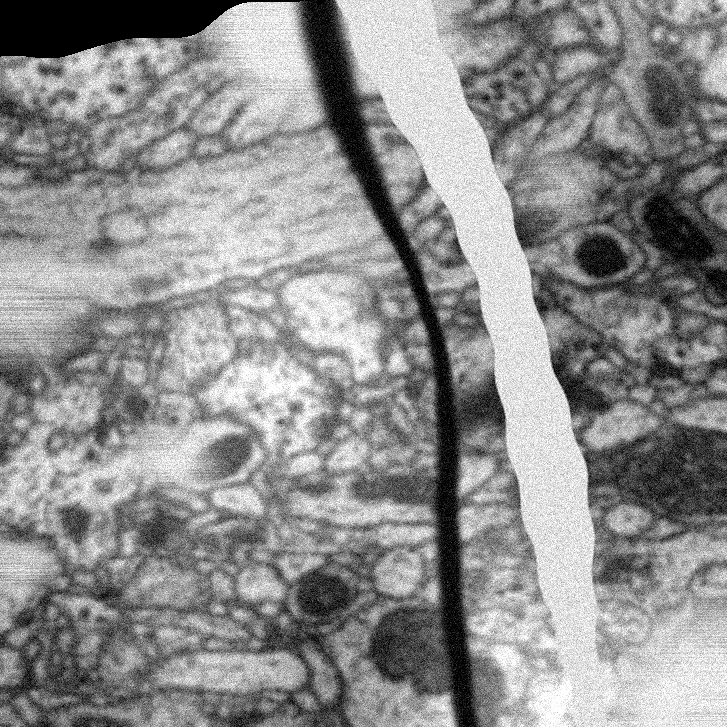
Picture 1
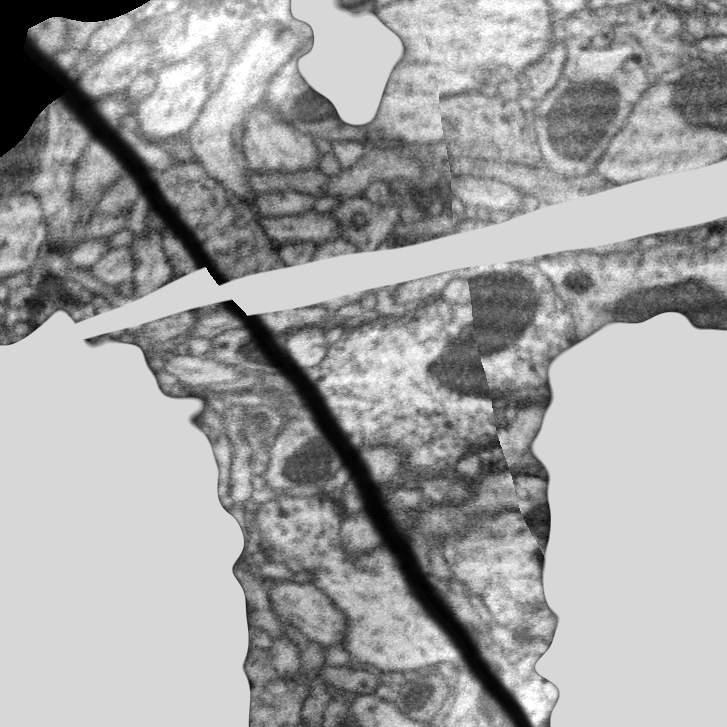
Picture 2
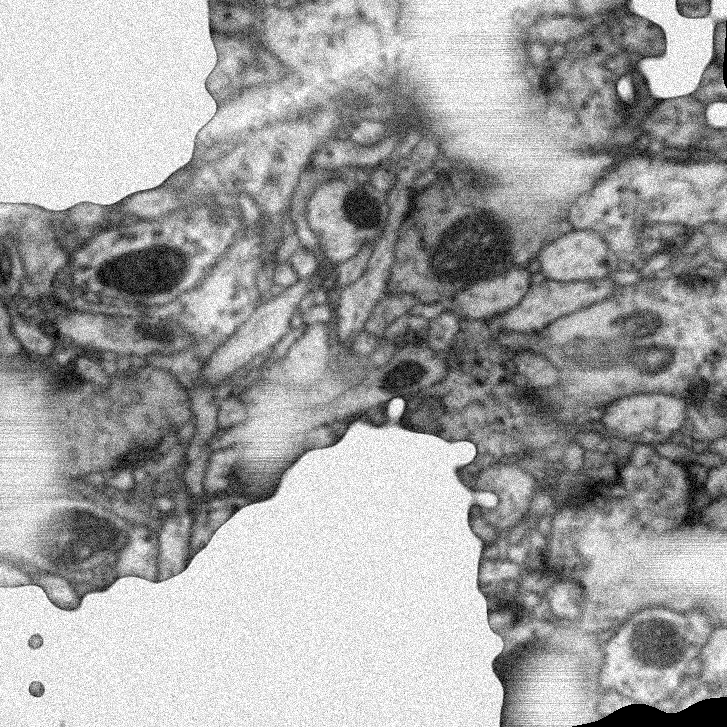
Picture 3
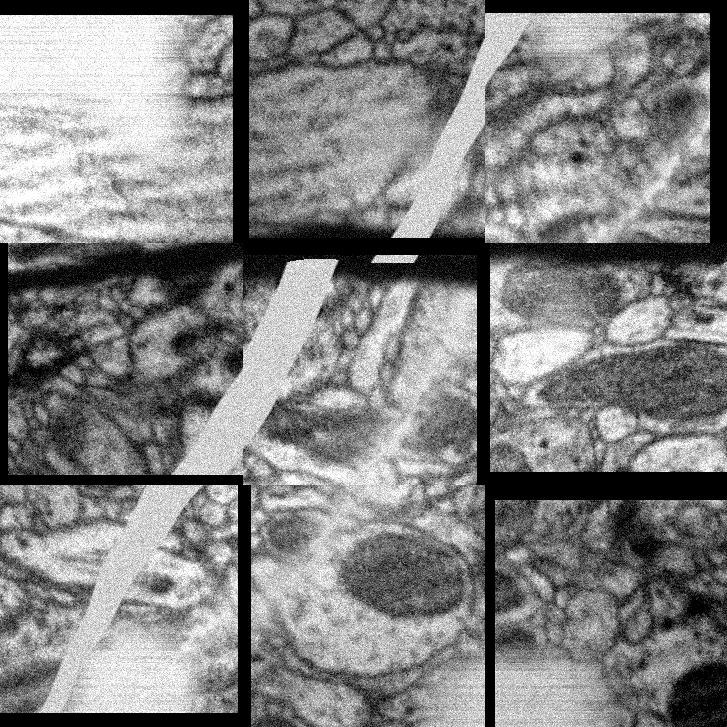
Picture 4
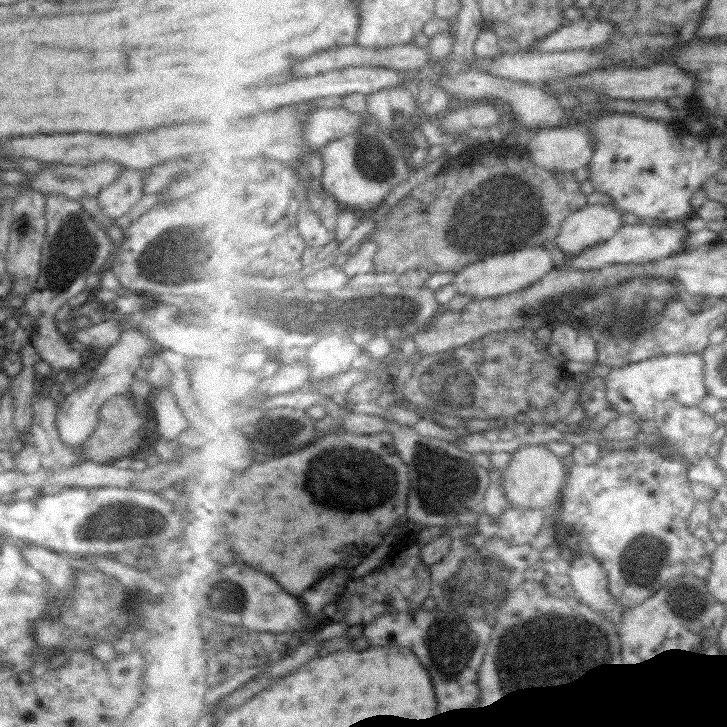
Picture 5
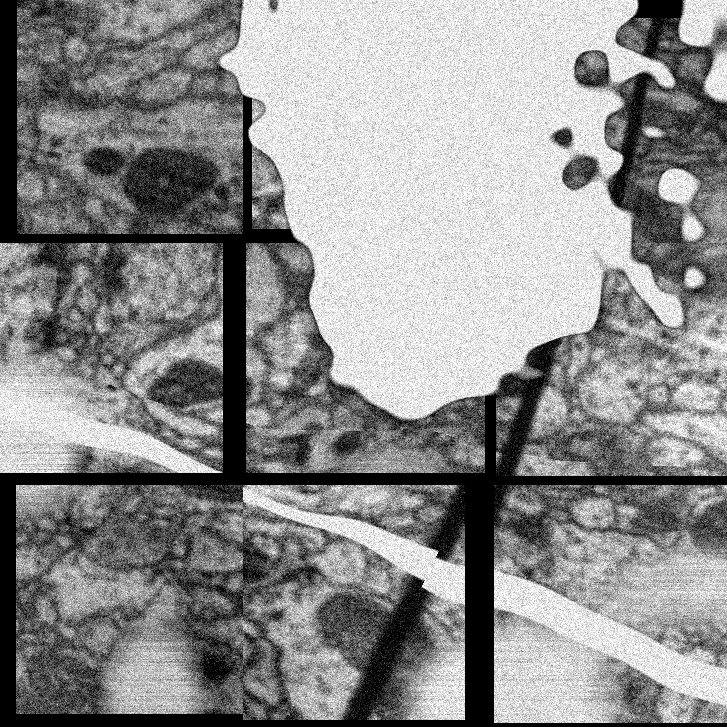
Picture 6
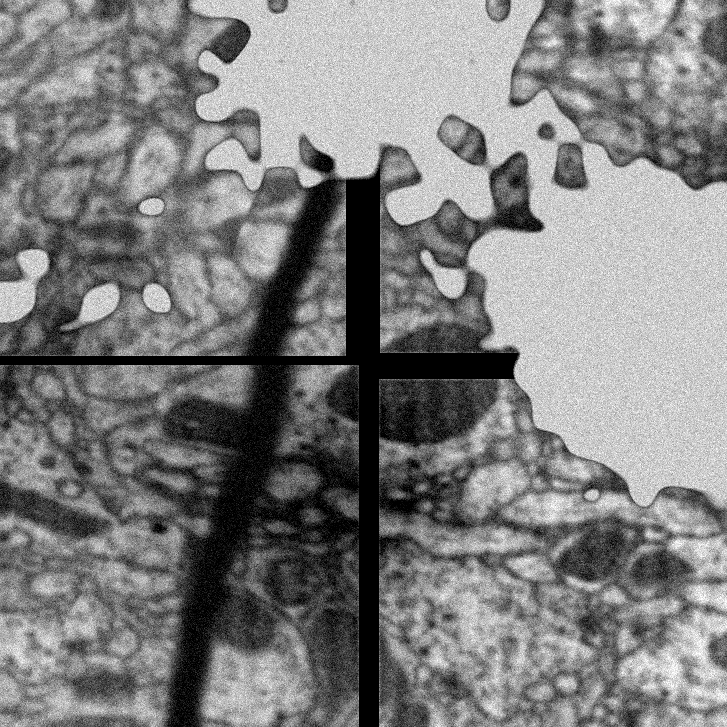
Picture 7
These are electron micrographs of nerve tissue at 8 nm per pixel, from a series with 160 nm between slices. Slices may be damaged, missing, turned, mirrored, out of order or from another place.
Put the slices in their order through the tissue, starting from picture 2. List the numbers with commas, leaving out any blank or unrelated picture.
2, 7, 6, 1, 4, 5, 3

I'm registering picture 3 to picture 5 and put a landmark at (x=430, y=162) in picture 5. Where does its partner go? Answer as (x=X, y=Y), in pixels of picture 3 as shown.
(x=403, y=199)

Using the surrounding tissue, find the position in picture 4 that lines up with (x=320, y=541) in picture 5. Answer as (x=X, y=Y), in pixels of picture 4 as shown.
(x=359, y=634)

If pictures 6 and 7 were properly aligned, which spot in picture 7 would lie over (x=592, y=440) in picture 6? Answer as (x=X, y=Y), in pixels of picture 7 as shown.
(x=558, y=497)

